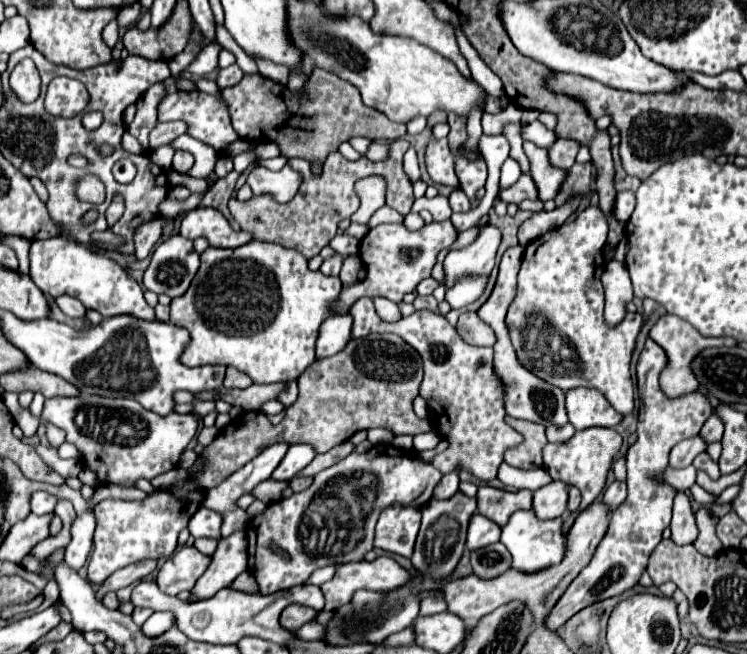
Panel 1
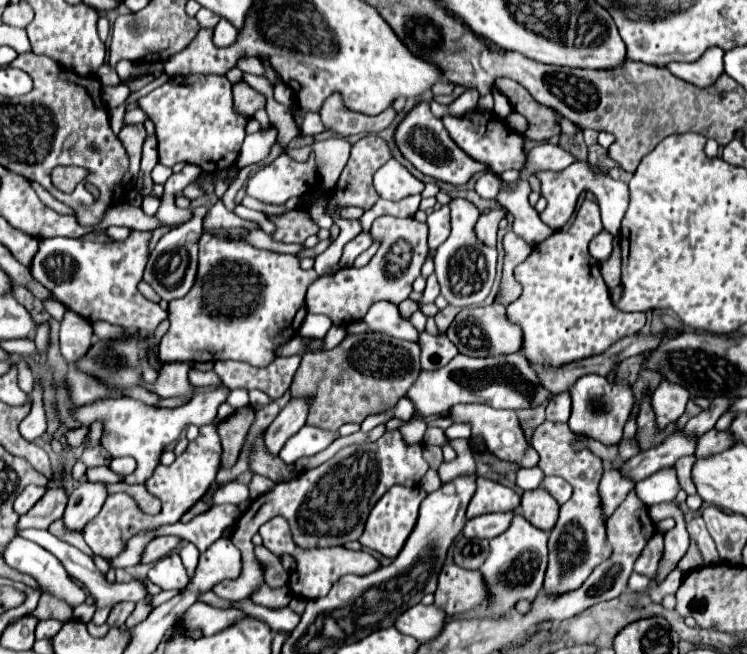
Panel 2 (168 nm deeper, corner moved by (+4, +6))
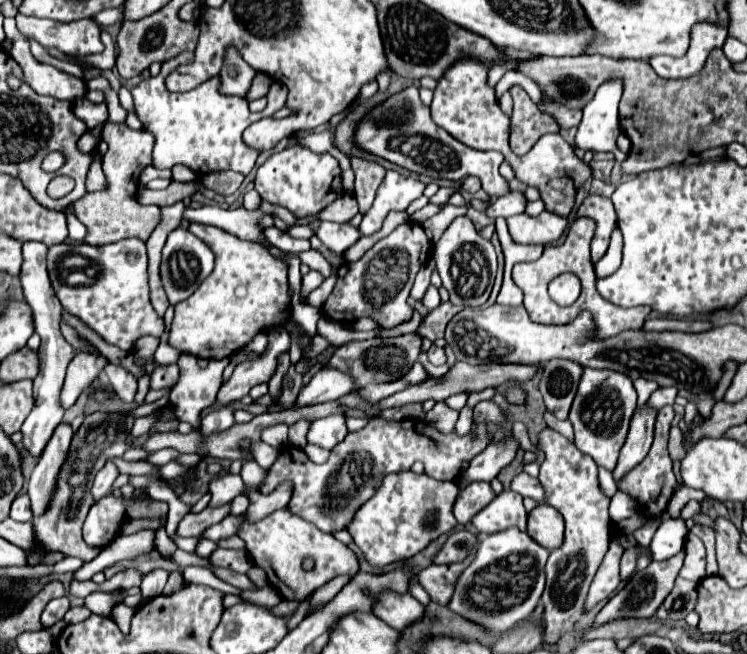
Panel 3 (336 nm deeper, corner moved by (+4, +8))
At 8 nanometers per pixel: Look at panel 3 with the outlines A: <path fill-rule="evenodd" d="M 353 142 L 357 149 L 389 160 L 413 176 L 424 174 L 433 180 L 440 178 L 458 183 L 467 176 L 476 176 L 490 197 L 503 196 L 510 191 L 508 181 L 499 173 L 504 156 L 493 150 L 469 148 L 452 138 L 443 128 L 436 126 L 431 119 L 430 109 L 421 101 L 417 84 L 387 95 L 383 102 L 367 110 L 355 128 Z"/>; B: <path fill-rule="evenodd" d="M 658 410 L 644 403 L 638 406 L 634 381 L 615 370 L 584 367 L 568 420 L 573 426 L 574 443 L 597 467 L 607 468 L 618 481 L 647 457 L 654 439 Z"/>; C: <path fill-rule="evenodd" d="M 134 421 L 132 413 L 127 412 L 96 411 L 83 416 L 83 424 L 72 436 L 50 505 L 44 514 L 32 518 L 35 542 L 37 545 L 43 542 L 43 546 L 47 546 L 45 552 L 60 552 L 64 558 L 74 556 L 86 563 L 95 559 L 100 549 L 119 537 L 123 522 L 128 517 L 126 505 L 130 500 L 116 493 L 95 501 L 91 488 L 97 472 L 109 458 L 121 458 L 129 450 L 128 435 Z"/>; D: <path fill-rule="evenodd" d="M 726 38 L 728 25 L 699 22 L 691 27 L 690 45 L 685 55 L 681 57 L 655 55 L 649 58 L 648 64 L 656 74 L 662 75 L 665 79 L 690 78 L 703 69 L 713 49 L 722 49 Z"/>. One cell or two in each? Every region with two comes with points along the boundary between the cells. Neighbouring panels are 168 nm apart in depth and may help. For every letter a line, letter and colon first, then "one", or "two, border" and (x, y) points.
A: one
B: two, border (638, 406), (632, 413), (627, 435), (619, 450), (616, 465), (612, 472)
C: two, border (95, 501), (84, 518), (81, 526), (81, 535), (89, 545), (99, 549)
D: one

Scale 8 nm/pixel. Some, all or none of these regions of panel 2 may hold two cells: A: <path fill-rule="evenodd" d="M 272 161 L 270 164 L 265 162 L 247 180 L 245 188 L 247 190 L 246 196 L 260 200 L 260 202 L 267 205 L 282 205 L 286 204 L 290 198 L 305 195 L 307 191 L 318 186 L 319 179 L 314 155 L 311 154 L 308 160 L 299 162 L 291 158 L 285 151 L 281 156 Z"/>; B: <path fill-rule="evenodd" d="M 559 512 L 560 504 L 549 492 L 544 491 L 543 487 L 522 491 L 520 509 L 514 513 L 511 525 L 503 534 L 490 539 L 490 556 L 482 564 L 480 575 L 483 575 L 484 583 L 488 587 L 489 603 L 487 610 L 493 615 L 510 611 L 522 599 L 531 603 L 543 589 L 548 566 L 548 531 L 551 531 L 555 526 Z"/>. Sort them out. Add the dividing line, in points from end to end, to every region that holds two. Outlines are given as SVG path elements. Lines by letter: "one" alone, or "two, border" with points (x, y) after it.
A: one
B: two, border (519, 509), (524, 517), (533, 525), (547, 531)

